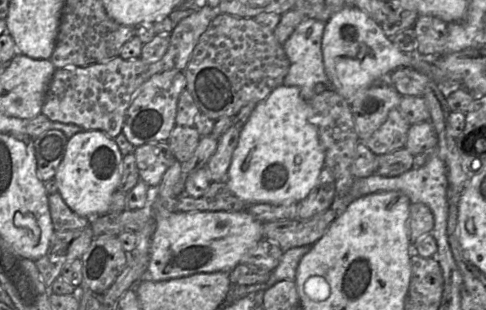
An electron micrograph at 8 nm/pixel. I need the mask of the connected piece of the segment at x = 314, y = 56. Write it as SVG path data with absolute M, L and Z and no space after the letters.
M305 19L283 44L290 62L283 85L298 87L305 101L309 101L315 95L314 87L319 83L332 89L322 56L321 43L325 24L320 20Z

